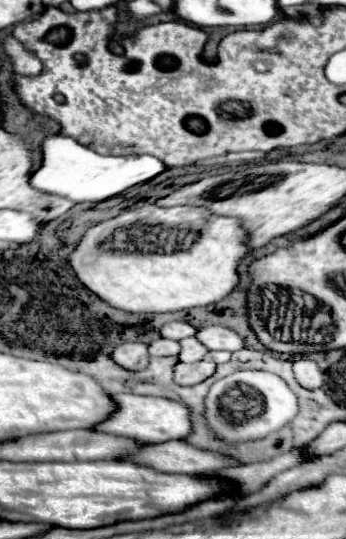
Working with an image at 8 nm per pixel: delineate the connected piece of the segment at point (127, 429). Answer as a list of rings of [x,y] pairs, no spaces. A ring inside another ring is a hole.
[[[114,393],[110,397],[112,401],[116,401],[116,409],[106,421],[102,421],[102,425],[94,425],[94,431],[130,437],[142,443],[150,443],[150,441],[162,443],[170,439],[182,439],[190,433],[192,423],[188,417],[188,407],[178,401],[170,401],[162,397],[142,397],[142,395],[132,395],[132,393]]]

